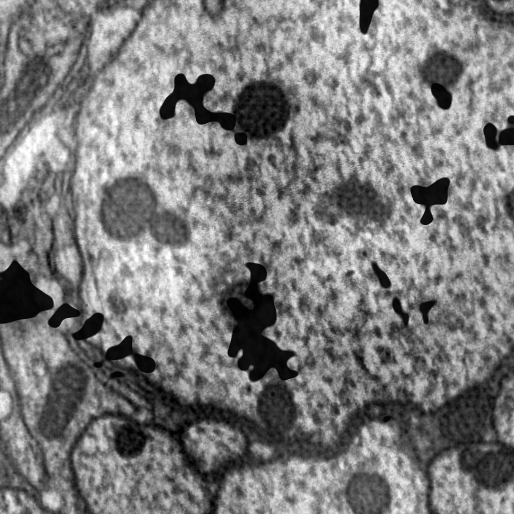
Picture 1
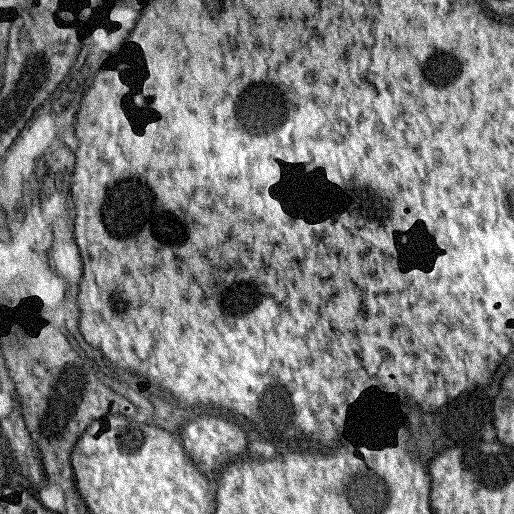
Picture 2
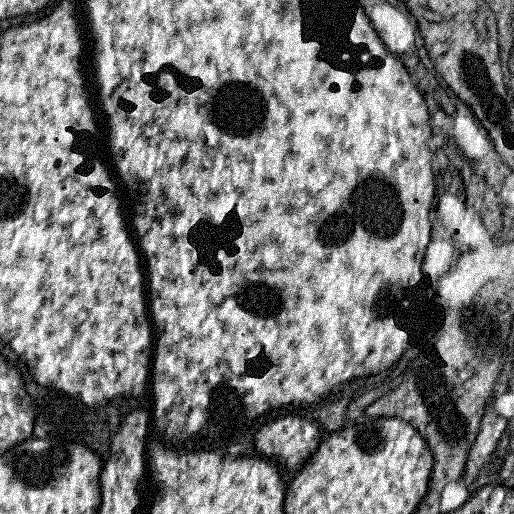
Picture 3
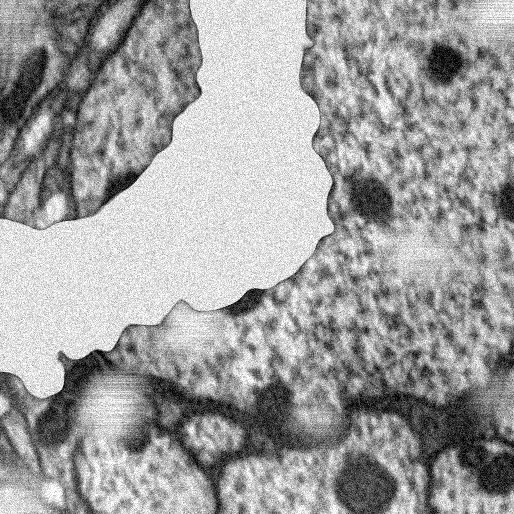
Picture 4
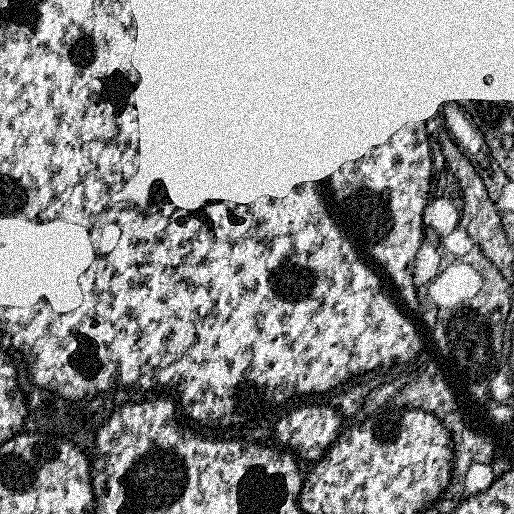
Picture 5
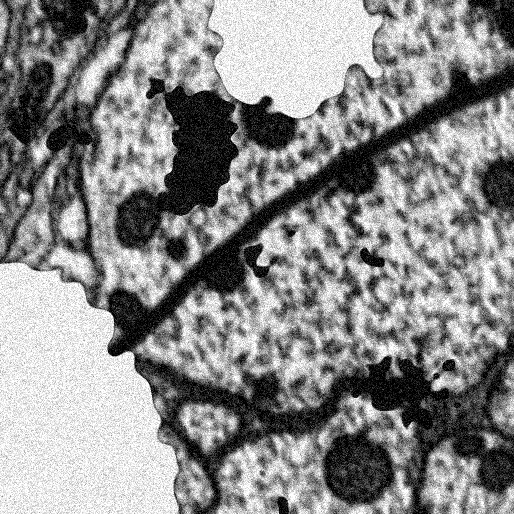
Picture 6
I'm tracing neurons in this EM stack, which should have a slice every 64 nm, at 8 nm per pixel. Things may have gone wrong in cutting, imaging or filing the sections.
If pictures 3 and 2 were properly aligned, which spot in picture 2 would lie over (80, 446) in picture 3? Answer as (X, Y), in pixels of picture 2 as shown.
(450, 448)

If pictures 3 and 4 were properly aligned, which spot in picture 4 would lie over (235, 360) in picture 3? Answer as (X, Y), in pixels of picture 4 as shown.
(264, 358)

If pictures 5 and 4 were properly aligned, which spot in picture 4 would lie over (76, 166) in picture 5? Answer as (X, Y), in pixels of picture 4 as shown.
(445, 172)

